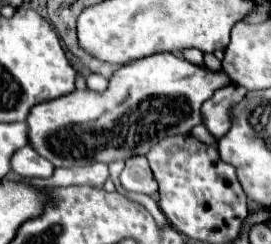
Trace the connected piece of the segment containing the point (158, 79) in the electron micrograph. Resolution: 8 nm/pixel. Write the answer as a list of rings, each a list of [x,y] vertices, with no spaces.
[[[158,53],[144,59],[136,59],[114,71],[114,75],[108,79],[108,89],[102,93],[92,89],[76,89],[64,97],[36,105],[26,121],[30,127],[30,145],[42,157],[52,161],[54,167],[84,167],[98,161],[112,163],[118,159],[146,155],[160,139],[188,133],[194,125],[202,123],[200,105],[210,99],[216,89],[228,83],[230,79],[224,71],[214,73],[206,67],[192,65],[184,57],[178,57],[174,53]]]

